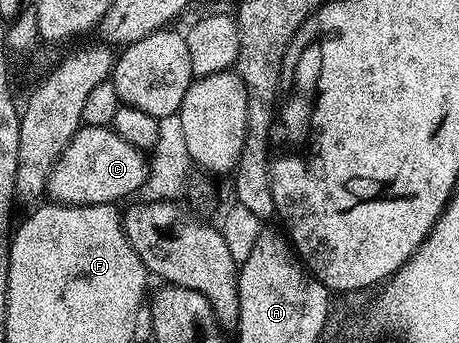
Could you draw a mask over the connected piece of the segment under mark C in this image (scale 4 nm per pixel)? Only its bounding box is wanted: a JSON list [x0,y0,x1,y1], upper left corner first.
[47,126,149,204]

